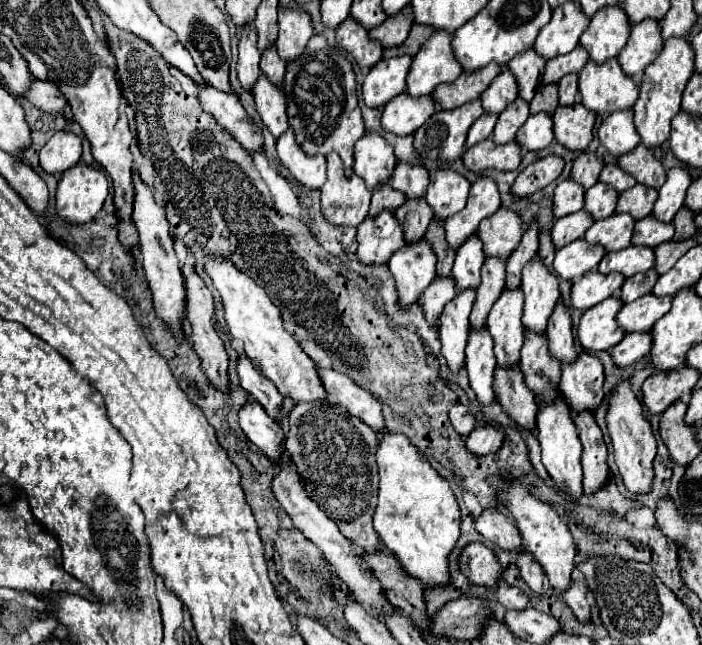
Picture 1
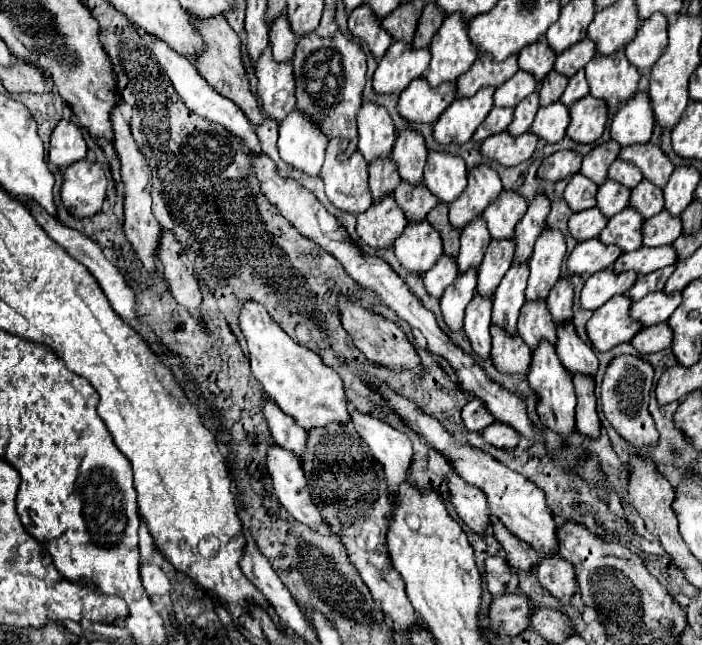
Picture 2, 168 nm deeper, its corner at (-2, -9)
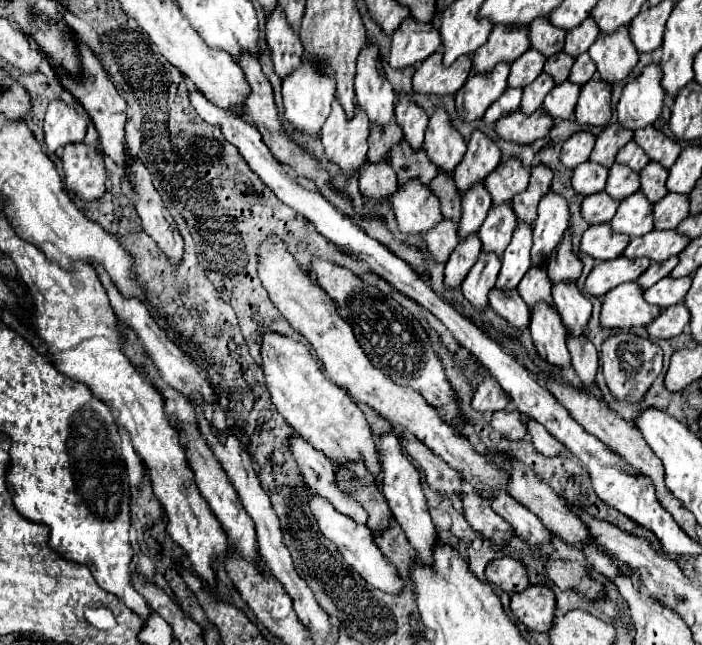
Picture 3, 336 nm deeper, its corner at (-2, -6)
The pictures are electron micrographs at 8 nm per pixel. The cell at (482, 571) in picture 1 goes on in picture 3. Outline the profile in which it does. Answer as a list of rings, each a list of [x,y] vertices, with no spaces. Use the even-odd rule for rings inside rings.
[[[512,557],[490,561],[490,565],[486,567],[486,577],[492,585],[500,587],[506,593],[518,593],[530,585],[524,565]]]

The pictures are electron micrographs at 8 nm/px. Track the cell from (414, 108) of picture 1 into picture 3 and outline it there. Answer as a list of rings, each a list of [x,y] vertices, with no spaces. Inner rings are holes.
[[[436,51],[432,57],[422,61],[414,75],[414,89],[420,93],[454,95],[470,75],[470,57],[458,57],[454,65],[442,65],[442,53]]]

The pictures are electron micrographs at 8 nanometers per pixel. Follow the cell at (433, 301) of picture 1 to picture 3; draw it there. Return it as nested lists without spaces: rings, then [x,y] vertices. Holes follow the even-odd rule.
[[[440,221],[434,225],[434,229],[428,229],[424,235],[424,241],[428,243],[428,251],[432,257],[440,263],[448,261],[450,253],[458,245],[458,223],[456,221]]]

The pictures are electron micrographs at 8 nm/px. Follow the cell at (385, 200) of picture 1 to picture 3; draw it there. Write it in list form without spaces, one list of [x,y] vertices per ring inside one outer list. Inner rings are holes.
[[[398,123],[386,125],[386,129],[374,129],[370,127],[370,137],[368,137],[368,159],[370,161],[380,161],[388,159],[392,145],[396,145],[402,139],[402,129],[398,129]]]

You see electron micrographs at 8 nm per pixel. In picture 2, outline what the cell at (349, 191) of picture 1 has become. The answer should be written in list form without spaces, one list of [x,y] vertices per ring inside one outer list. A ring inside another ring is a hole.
[[[332,140],[326,150],[326,162],[322,166],[322,180],[328,200],[350,214],[362,214],[372,206],[368,192],[368,170],[360,152],[354,152],[348,160],[338,160],[338,140]]]

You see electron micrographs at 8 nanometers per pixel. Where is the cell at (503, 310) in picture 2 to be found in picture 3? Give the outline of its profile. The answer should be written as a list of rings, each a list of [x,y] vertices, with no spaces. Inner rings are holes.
[[[518,225],[514,237],[502,255],[502,269],[496,281],[498,289],[516,289],[524,273],[530,269],[530,249],[532,249],[532,225]]]

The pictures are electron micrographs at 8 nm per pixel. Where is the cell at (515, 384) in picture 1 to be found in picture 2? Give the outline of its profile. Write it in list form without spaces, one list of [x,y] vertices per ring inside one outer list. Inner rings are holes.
[[[492,326],[490,332],[494,368],[502,374],[528,374],[532,354],[530,348],[522,342],[522,338],[506,336],[506,332],[498,326]]]

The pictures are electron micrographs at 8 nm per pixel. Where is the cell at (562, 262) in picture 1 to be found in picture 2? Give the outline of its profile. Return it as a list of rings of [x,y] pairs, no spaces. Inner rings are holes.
[[[596,238],[578,242],[566,260],[568,274],[570,276],[576,274],[576,276],[584,276],[584,278],[592,276],[598,270],[610,268],[620,254],[622,254],[622,250],[618,250],[618,246],[606,246]]]

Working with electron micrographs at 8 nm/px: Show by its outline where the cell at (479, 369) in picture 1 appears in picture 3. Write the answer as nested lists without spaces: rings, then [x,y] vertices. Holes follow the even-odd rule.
[[[480,253],[474,269],[466,275],[466,281],[462,283],[464,297],[476,307],[484,309],[488,305],[488,291],[496,285],[496,277],[500,271],[500,257],[496,253]]]

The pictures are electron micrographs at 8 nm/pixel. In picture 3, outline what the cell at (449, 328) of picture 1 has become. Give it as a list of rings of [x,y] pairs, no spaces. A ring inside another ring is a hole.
[[[474,233],[474,237],[466,237],[466,241],[460,239],[454,253],[446,261],[446,279],[444,279],[444,283],[448,287],[458,287],[466,279],[472,265],[478,261],[480,251],[482,251],[482,241],[480,241],[478,233]]]

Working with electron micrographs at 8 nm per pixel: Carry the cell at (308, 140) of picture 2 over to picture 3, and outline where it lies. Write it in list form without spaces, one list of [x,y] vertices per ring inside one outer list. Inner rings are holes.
[[[302,59],[300,67],[294,69],[294,73],[290,73],[290,77],[286,77],[282,81],[282,95],[284,95],[284,117],[288,123],[292,123],[294,127],[302,129],[302,131],[310,131],[310,133],[318,133],[320,127],[324,125],[324,121],[330,115],[330,105],[334,99],[334,79],[330,77],[322,77],[322,71],[316,69],[318,65],[310,65],[310,61]]]

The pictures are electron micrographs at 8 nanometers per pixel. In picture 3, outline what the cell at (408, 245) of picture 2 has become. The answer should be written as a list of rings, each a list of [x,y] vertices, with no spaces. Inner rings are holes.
[[[406,181],[406,185],[398,185],[390,201],[398,219],[398,227],[406,235],[424,235],[426,229],[442,221],[440,201],[434,197],[428,185],[422,185],[422,181]]]

